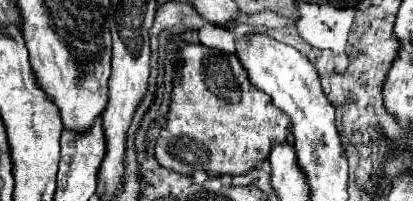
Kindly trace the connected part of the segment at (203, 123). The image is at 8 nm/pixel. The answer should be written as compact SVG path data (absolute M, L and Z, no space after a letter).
M181 44L183 62L173 80L173 96L171 96L171 110L167 114L167 126L159 134L155 146L155 158L161 166L175 170L185 176L193 176L193 172L211 172L213 176L237 176L257 168L259 162L265 162L271 152L273 142L287 142L291 120L285 112L279 112L271 104L271 98L265 92L253 88L247 80L245 68L241 66L235 54L213 50L203 44Z

